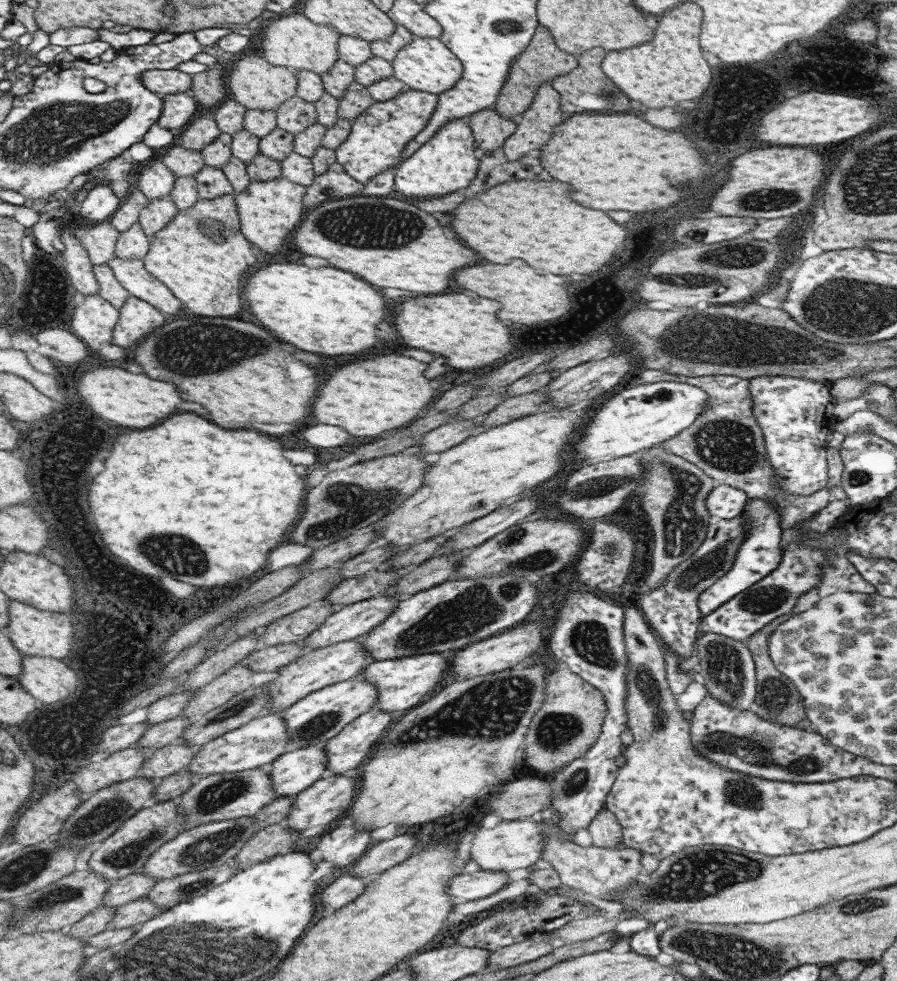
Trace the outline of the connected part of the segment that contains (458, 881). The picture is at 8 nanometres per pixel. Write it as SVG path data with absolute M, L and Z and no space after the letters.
M479 870L473 874L462 874L454 878L450 886L447 886L447 894L456 905L462 904L466 900L478 900L498 892L508 886L509 880L507 872Z

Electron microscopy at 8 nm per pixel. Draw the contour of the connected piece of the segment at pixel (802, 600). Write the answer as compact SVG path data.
M832 553L829 556L829 563L821 570L819 583L814 588L808 589L808 592L801 594L802 596L798 598L791 614L804 612L804 610L816 605L816 602L820 602L822 598L826 598L826 596L830 596L835 592L872 594L877 590L875 586L862 578L862 575L846 556Z

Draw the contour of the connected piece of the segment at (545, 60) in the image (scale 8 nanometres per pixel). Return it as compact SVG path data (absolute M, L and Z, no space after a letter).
M538 25L528 46L511 62L507 81L500 89L495 110L508 120L517 121L521 114L532 104L535 92L542 83L551 82L554 77L568 74L576 68L577 57L560 50L556 46L552 33Z

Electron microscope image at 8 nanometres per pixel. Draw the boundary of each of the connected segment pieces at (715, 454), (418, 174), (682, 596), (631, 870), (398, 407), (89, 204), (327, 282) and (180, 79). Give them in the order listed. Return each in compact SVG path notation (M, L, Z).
M641 368L634 376L630 377L628 387L634 388L639 385L668 380L687 383L702 389L708 395L708 403L687 429L665 440L660 446L667 449L668 452L684 458L692 465L698 466L700 471L704 471L718 483L724 483L741 490L746 493L749 499L754 497L768 499L779 512L783 532L782 551L793 542L817 540L817 532L798 529L796 526L804 520L810 520L822 508L828 506L829 489L824 487L810 496L796 496L779 490L772 465L768 461L762 429L752 414L752 393L748 391L749 380L730 375L687 377L670 373L652 378L652 370Z
M450 120L438 129L428 142L404 159L395 170L395 192L413 199L446 196L468 188L479 177L479 152L468 121Z
M710 518L704 542L688 560L681 562L665 578L663 585L644 590L640 594L640 608L645 620L659 639L669 646L677 656L690 658L695 652L695 640L701 633L703 614L698 607L699 594L710 588L732 568L736 551L745 539L745 518Z
M544 836L541 858L558 872L560 881L566 888L576 888L601 899L617 900L617 896L626 887L634 886L640 880L640 851L633 848L609 849L593 845L582 847L572 841L562 842Z
M370 356L352 364L336 368L330 378L320 384L318 396L312 404L312 418L320 424L344 428L352 436L384 436L400 428L416 416L424 415L428 405L440 398L424 376L426 364L406 356Z
M97 183L88 191L81 204L80 214L90 223L109 220L121 201L108 183Z
M270 264L246 278L244 298L264 328L296 348L328 356L366 354L370 346L378 344L378 322L388 316L388 302L378 288L336 268Z
M152 69L141 74L141 83L155 95L163 98L190 89L192 77L191 74L178 69Z

